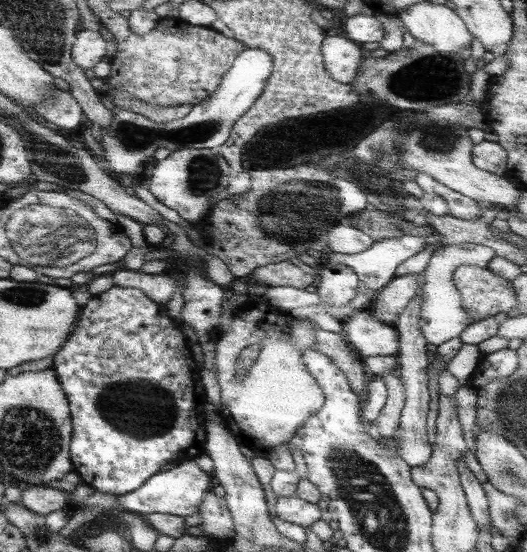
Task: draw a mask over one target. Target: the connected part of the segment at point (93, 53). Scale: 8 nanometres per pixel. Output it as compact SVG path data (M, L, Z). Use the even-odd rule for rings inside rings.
M80 28L72 46L73 62L81 70L89 70L106 58L106 46L105 39L101 37L99 31Z

